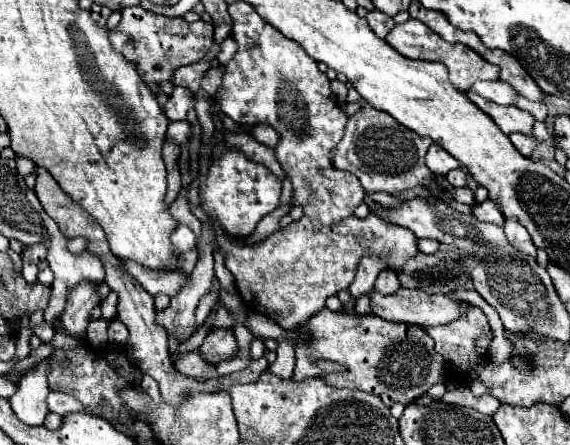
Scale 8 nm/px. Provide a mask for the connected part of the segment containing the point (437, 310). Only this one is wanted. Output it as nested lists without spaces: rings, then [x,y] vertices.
[[[376,289],[368,293],[374,315],[386,321],[410,323],[410,325],[444,325],[464,313],[460,301],[446,295],[428,295],[418,289],[402,289],[400,297],[384,297]]]

